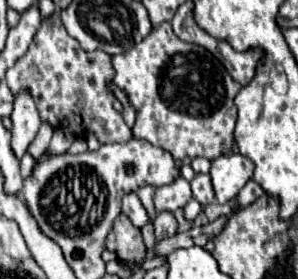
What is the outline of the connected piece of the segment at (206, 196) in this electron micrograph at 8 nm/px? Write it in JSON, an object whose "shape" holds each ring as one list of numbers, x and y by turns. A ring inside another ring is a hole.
{"shape":[[196,174,194,180,190,182,190,186,192,186,194,198,202,206,214,202,214,188,212,188,212,182,210,182,210,174]]}

